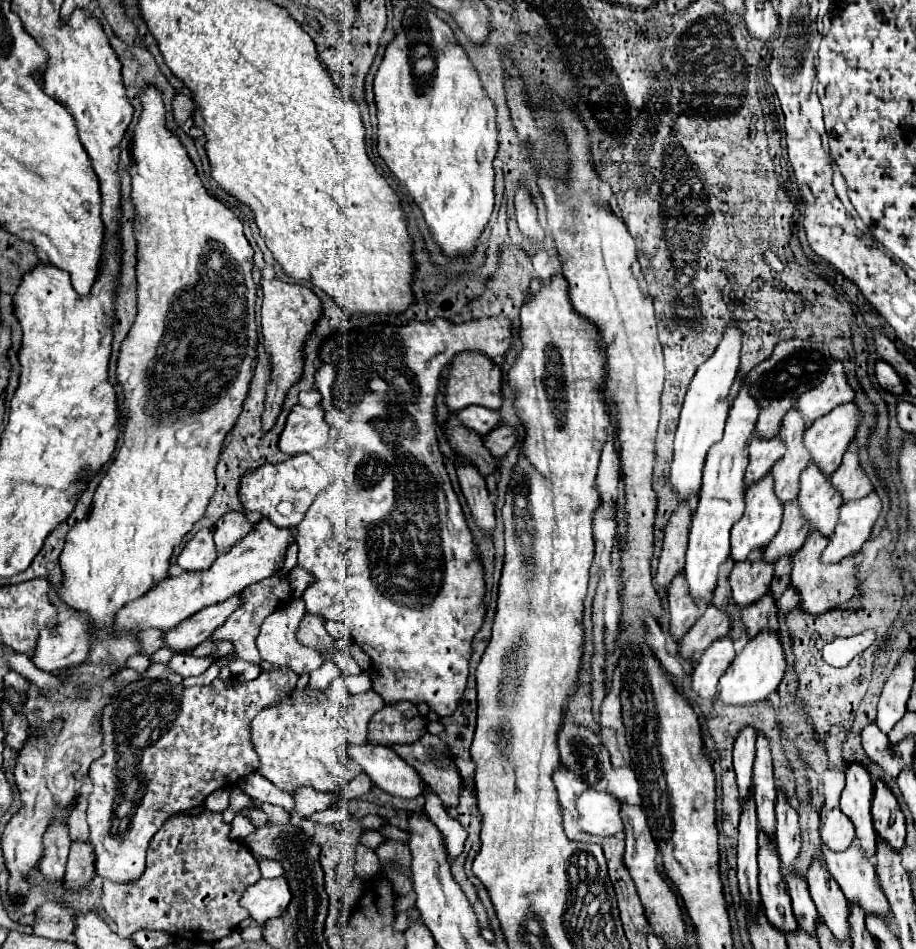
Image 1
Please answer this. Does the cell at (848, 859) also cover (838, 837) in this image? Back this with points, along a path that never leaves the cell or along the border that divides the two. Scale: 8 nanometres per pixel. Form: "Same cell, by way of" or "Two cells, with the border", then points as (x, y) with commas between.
Two cells, with the border (822, 843), (824, 843), (824, 845), (827, 845), (828, 849), (840, 852), (846, 850), (856, 837)

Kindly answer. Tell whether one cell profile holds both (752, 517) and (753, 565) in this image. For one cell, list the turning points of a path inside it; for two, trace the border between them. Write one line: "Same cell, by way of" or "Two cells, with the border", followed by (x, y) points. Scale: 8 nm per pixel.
Two cells, with the border (735, 562), (742, 562), (743, 560), (745, 560), (745, 558), (748, 558), (748, 555), (754, 552), (756, 549), (764, 549)

